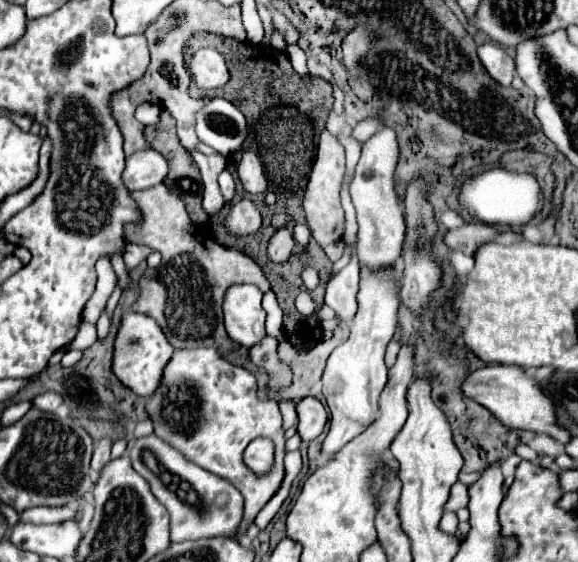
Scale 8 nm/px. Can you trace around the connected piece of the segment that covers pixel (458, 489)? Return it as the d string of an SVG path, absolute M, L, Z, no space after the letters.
M454 483L450 489L450 497L446 501L446 509L444 511L456 511L460 507L468 505L468 489L462 483Z

